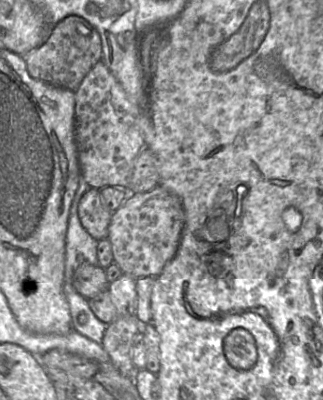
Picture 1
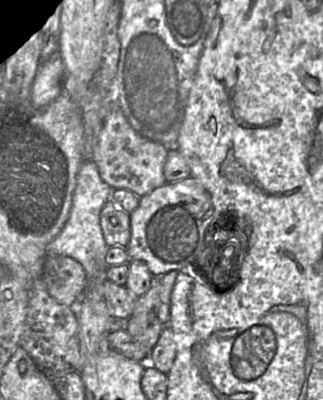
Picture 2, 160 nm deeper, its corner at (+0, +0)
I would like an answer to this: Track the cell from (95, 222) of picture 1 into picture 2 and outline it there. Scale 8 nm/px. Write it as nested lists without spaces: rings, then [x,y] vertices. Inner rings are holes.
[[[109,199],[100,213],[100,225],[106,244],[127,247],[131,238],[130,213]]]

